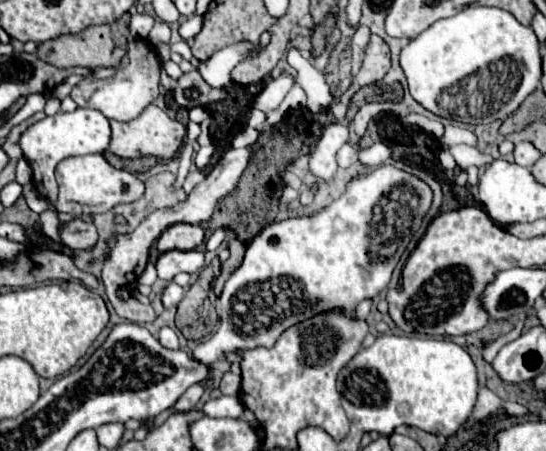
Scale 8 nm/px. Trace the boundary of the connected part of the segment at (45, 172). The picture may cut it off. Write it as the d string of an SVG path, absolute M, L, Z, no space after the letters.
M78 107L72 113L58 113L54 117L46 117L34 125L30 125L20 139L22 151L26 161L34 171L34 185L40 195L44 195L50 203L58 197L58 183L54 177L54 169L60 161L74 155L88 155L88 153L104 153L110 147L110 123L108 119L96 109L82 109Z

